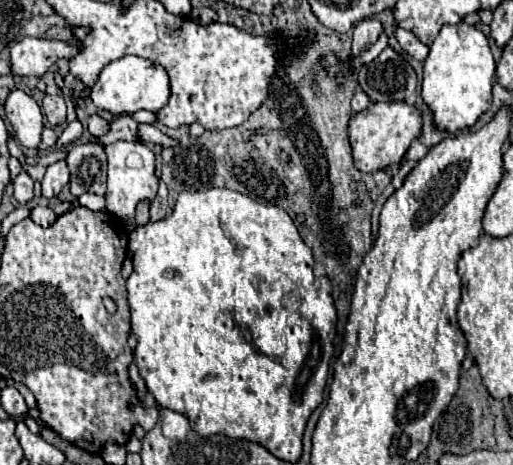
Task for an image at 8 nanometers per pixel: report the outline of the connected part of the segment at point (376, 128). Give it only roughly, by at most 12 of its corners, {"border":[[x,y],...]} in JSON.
{"border":[[372,103],[350,121],[362,173],[398,165],[422,135],[422,111]]}

